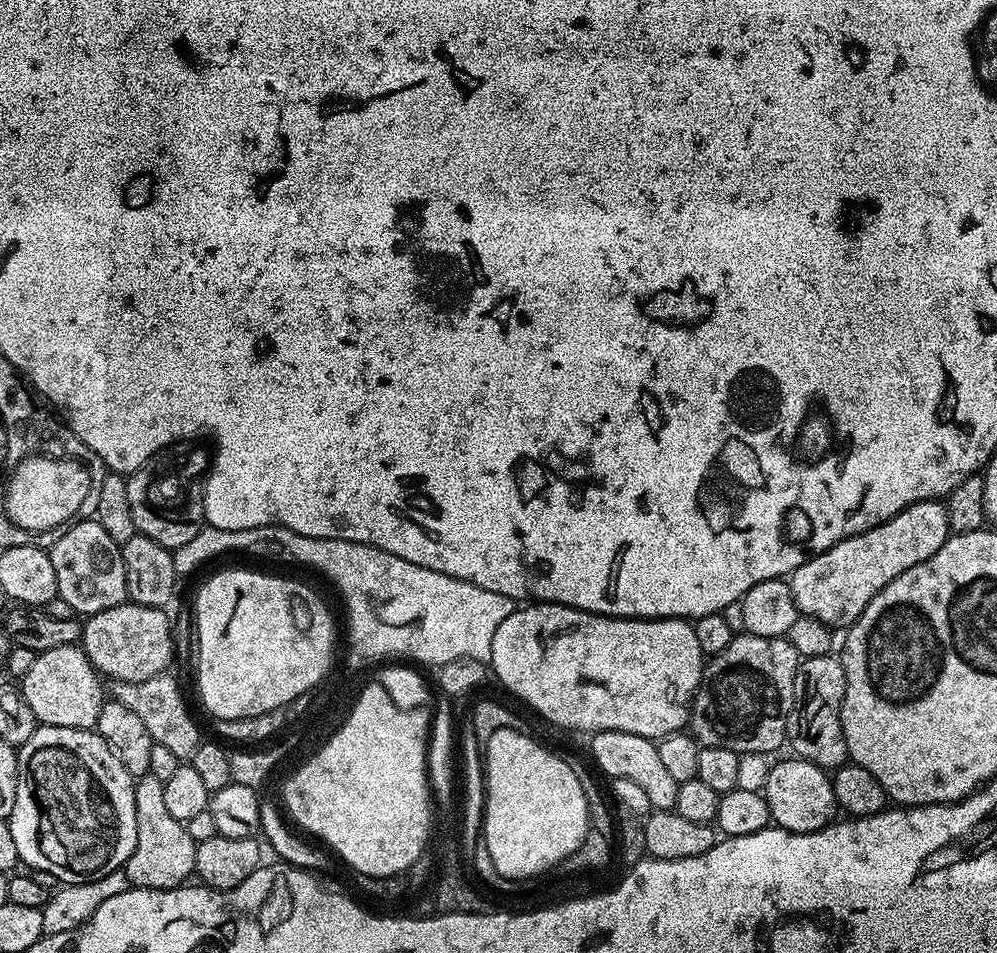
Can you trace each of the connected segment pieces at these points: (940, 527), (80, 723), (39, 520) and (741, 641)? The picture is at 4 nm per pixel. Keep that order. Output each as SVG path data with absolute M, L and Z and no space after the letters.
M923 500L912 504L886 523L874 526L857 536L846 538L830 550L812 556L802 566L795 568L790 577L790 583L796 608L803 615L813 616L822 623L829 624L834 630L847 629L864 613L866 606L870 606L874 597L886 585L894 582L894 578L898 578L898 574L910 570L910 566L926 562L926 558L938 554L938 550L948 540L949 535L948 510L941 501Z
M67 644L46 648L37 655L34 666L22 677L22 691L41 725L95 729L106 699L106 688L100 683L102 677L88 660L83 647Z
M35 454L25 457L7 479L4 514L30 534L52 532L63 527L78 514L76 512L83 506L86 498L91 497L94 480L91 480L85 466L83 461L70 458L52 459Z
M738 634L722 650L722 654L707 661L700 688L692 701L690 732L707 746L713 742L741 754L747 752L776 752L785 747L790 736L790 721L796 710L796 673L800 671L802 658L798 650L785 637L762 638Z

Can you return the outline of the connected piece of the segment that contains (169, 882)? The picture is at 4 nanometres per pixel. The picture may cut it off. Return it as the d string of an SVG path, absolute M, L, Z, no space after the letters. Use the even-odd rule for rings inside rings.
M142 776L135 781L134 818L136 819L136 845L124 864L129 885L133 888L166 890L189 883L195 873L194 854L196 841L190 838L187 823L170 815L166 807L164 781L153 776ZM189 876L189 880L188 880Z

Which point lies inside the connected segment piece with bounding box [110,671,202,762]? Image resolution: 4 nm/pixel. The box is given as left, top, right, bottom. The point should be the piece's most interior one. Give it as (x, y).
(157, 700)

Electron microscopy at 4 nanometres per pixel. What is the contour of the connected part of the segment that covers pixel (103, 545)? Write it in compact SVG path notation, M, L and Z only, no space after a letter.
M95 518L79 520L65 527L59 533L61 536L53 539L48 557L54 566L59 599L70 602L73 613L87 618L125 603L128 600L128 587L120 545L110 538L110 534L106 534L106 530L102 530Z

